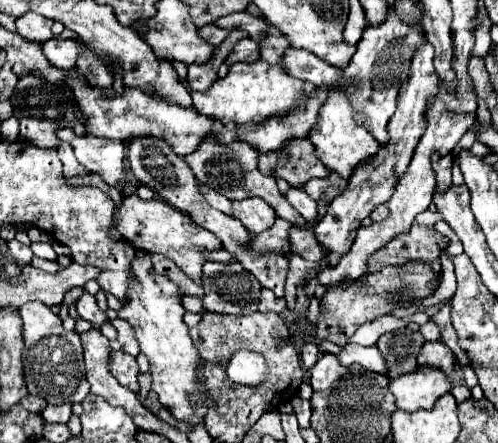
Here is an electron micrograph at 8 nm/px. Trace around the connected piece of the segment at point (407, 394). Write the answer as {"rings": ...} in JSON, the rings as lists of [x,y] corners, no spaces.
{"rings":[[[419,364],[415,372],[403,374],[391,380],[389,388],[397,400],[397,408],[405,412],[415,412],[419,408],[431,408],[439,396],[449,392],[453,382],[439,372],[439,368],[429,364]]]}

